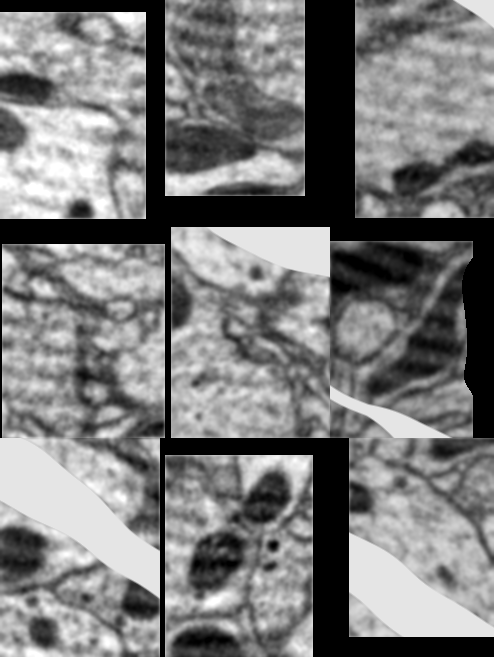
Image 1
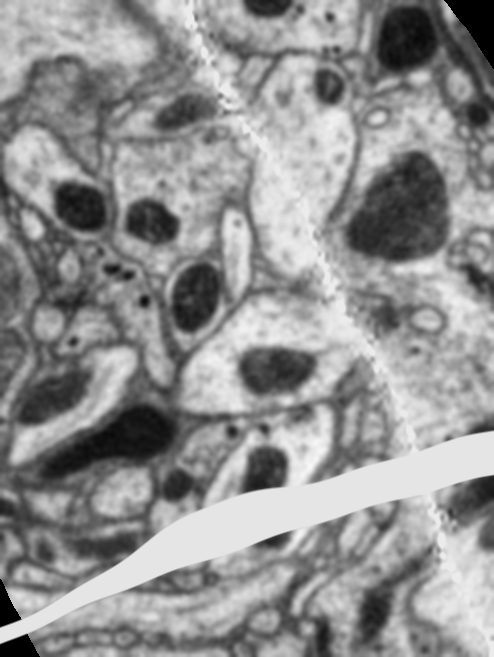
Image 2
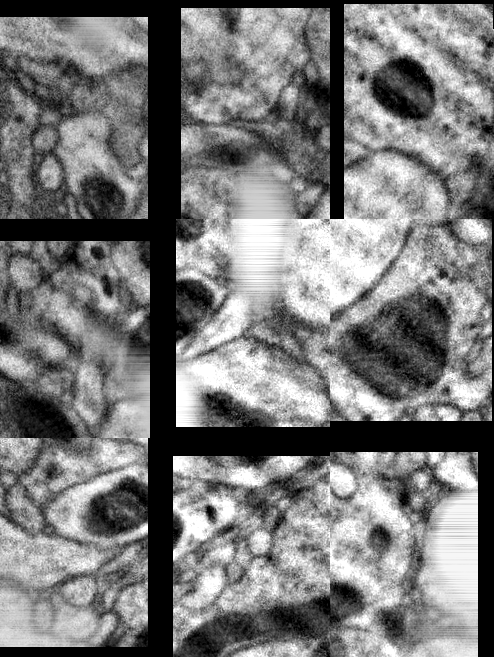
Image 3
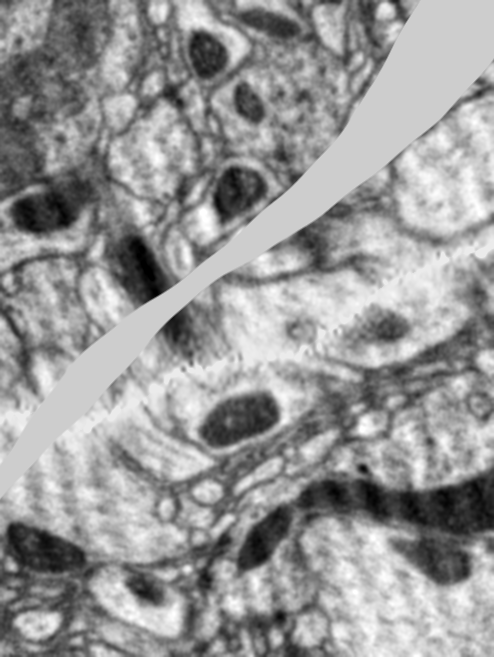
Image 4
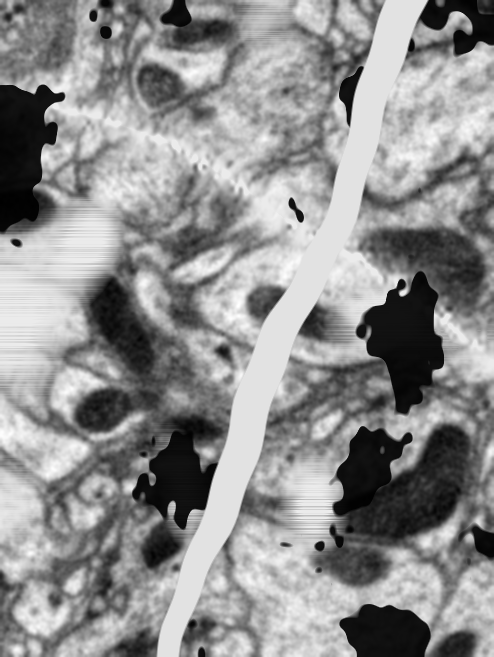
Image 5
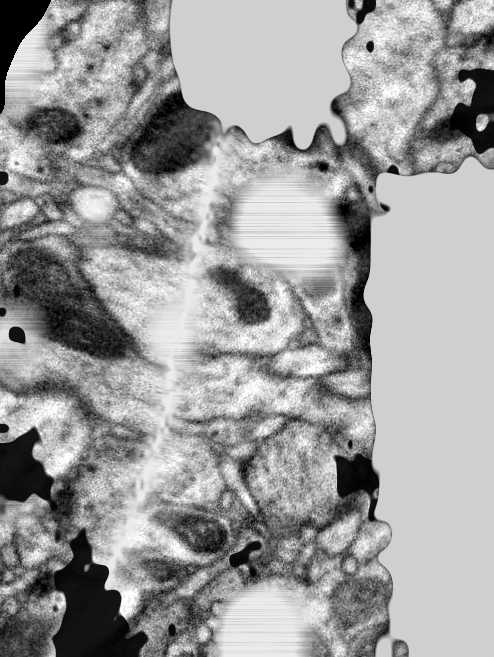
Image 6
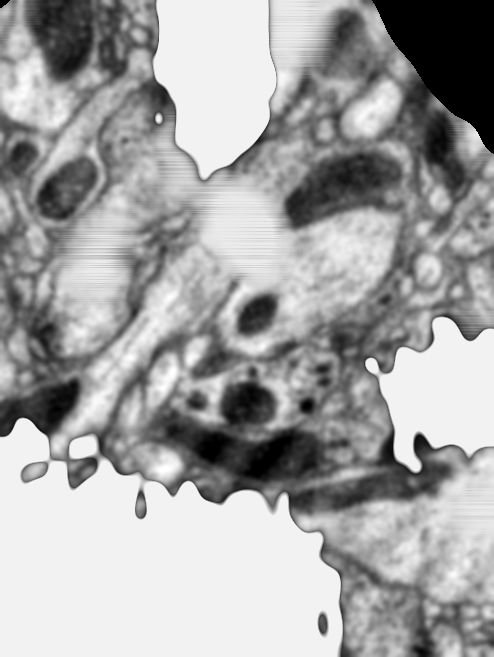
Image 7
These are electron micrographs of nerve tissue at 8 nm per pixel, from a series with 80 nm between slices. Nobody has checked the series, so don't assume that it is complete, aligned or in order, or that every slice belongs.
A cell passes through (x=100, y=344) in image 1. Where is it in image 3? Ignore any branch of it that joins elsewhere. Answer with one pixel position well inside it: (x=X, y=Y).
(x=78, y=623)

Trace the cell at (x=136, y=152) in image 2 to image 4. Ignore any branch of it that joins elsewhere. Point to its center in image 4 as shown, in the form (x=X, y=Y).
(x=289, y=115)

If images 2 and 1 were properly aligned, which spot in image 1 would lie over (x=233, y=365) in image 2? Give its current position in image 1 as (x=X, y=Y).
(x=37, y=535)

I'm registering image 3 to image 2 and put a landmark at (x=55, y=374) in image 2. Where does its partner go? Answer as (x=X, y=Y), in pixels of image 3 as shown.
(x=11, y=312)

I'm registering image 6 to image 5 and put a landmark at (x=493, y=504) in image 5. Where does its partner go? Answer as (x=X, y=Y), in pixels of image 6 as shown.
(x=124, y=89)

